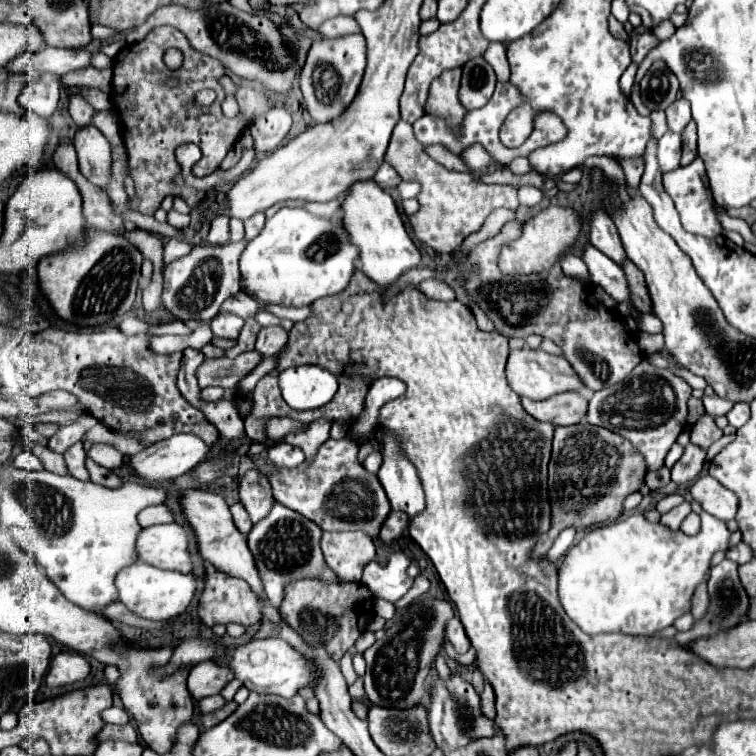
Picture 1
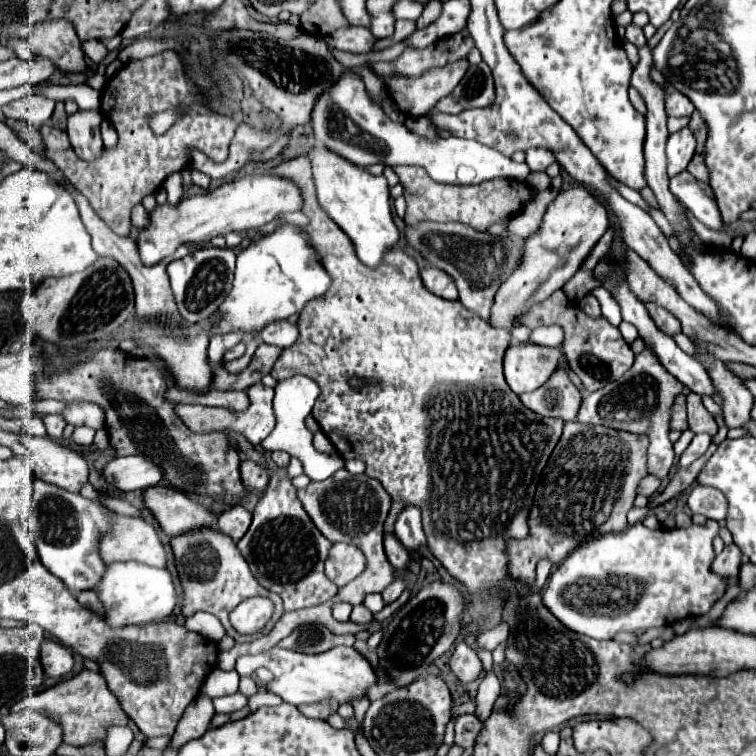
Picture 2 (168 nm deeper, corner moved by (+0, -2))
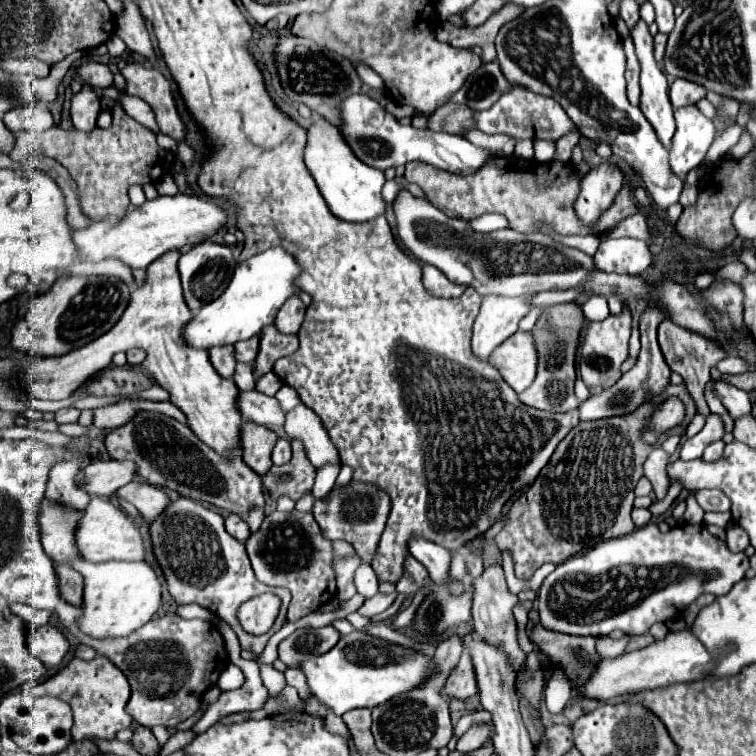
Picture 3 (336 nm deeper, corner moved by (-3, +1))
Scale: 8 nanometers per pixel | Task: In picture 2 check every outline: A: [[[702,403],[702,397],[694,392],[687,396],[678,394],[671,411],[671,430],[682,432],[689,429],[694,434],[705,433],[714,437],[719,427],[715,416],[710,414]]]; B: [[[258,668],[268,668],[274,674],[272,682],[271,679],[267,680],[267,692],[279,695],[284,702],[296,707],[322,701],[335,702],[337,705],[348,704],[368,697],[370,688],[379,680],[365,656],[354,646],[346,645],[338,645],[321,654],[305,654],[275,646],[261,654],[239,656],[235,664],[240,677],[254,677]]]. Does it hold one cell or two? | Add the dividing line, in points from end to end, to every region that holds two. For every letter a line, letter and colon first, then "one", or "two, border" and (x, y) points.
A: two, border (686, 396), (686, 421), (689, 428)
B: one

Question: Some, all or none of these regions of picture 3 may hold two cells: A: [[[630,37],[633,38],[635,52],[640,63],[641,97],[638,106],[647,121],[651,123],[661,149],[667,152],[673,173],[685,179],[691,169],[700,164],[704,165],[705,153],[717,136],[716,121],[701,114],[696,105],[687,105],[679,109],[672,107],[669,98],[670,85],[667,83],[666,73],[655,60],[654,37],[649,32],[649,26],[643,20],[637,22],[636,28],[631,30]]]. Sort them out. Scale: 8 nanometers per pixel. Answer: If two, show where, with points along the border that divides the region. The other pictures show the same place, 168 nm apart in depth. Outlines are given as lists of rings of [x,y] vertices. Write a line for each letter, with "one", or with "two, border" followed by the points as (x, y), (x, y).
A: two, border (674, 109), (675, 130), (672, 134), (671, 146), (667, 153)

